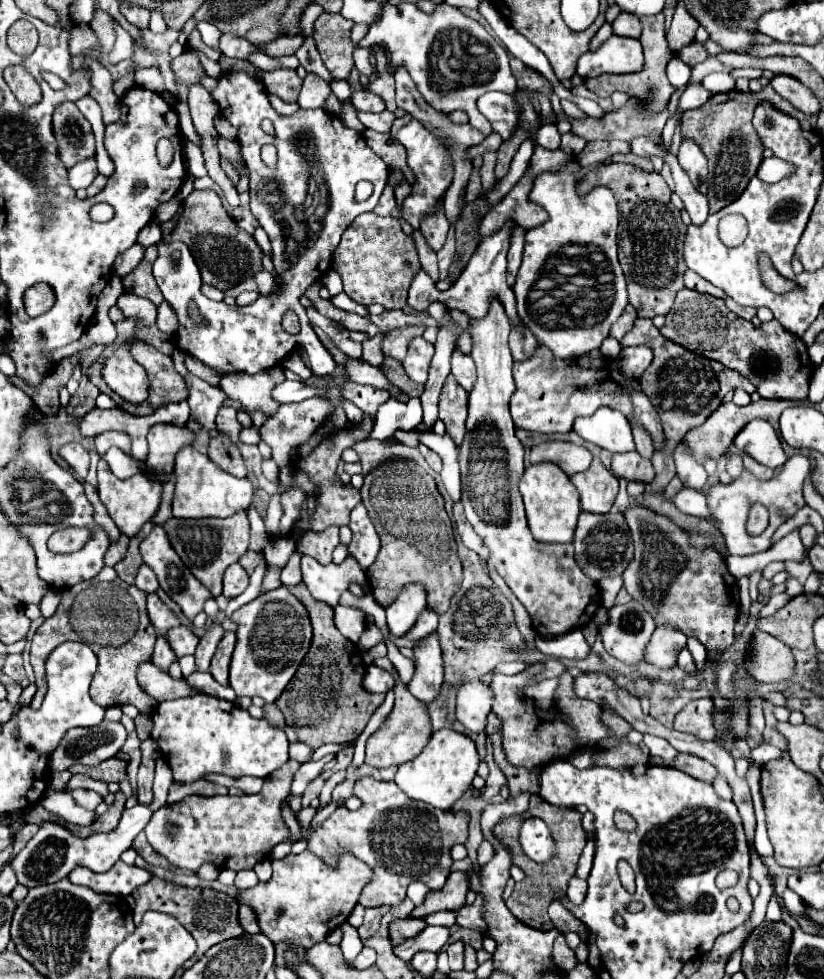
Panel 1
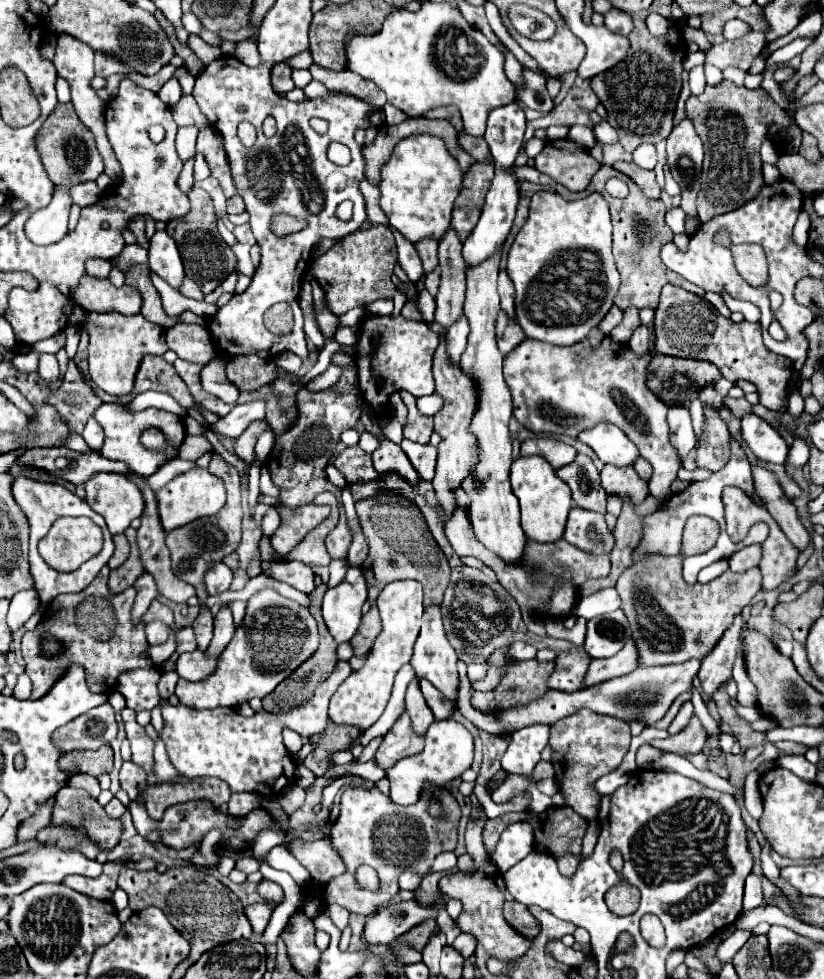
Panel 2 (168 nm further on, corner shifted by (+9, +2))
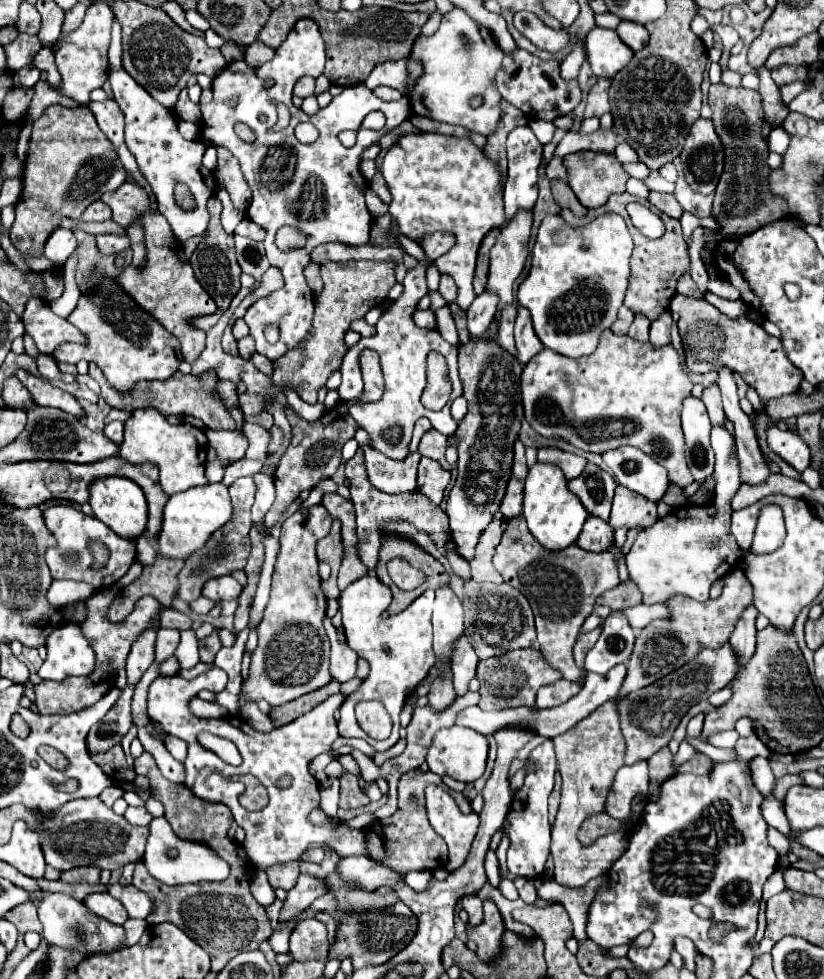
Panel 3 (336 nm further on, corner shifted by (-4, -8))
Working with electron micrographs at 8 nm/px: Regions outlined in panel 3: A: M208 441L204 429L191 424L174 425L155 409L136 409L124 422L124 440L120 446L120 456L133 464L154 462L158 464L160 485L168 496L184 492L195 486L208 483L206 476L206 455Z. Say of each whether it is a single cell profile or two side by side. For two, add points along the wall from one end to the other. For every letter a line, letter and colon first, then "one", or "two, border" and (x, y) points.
A: one

